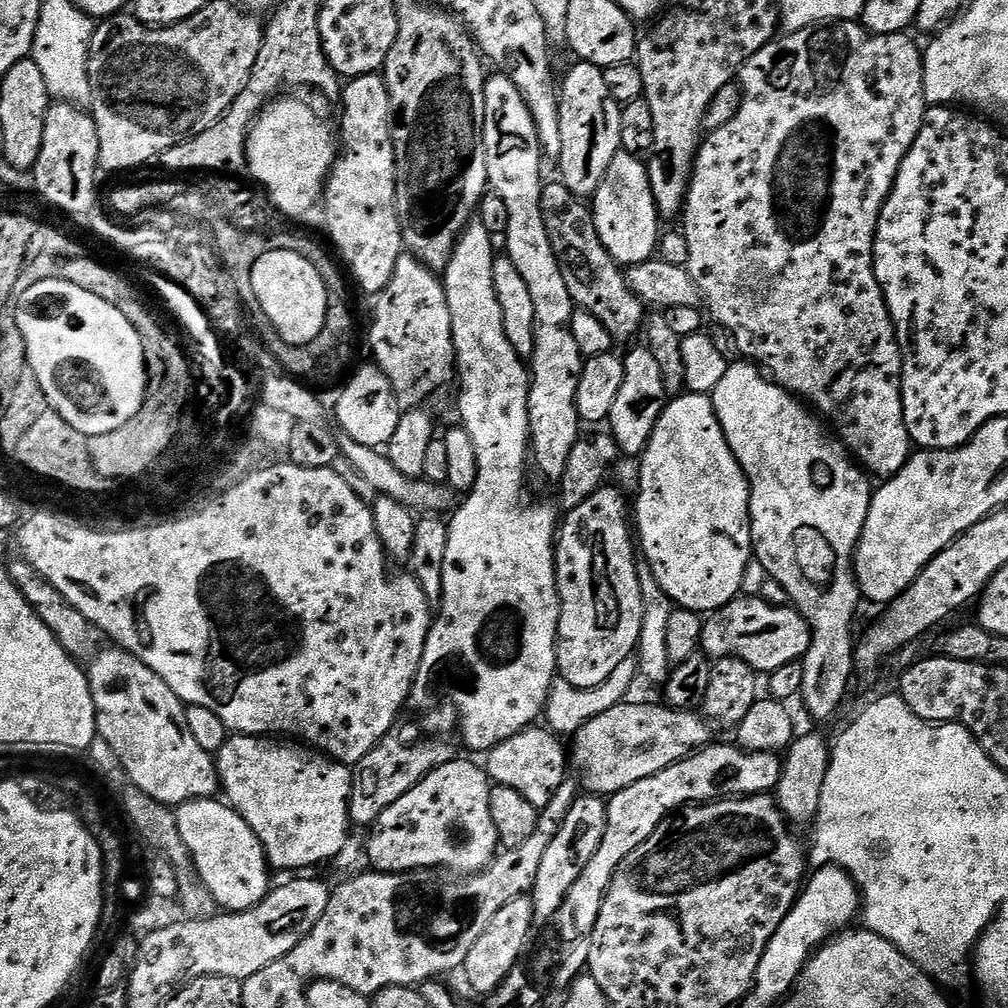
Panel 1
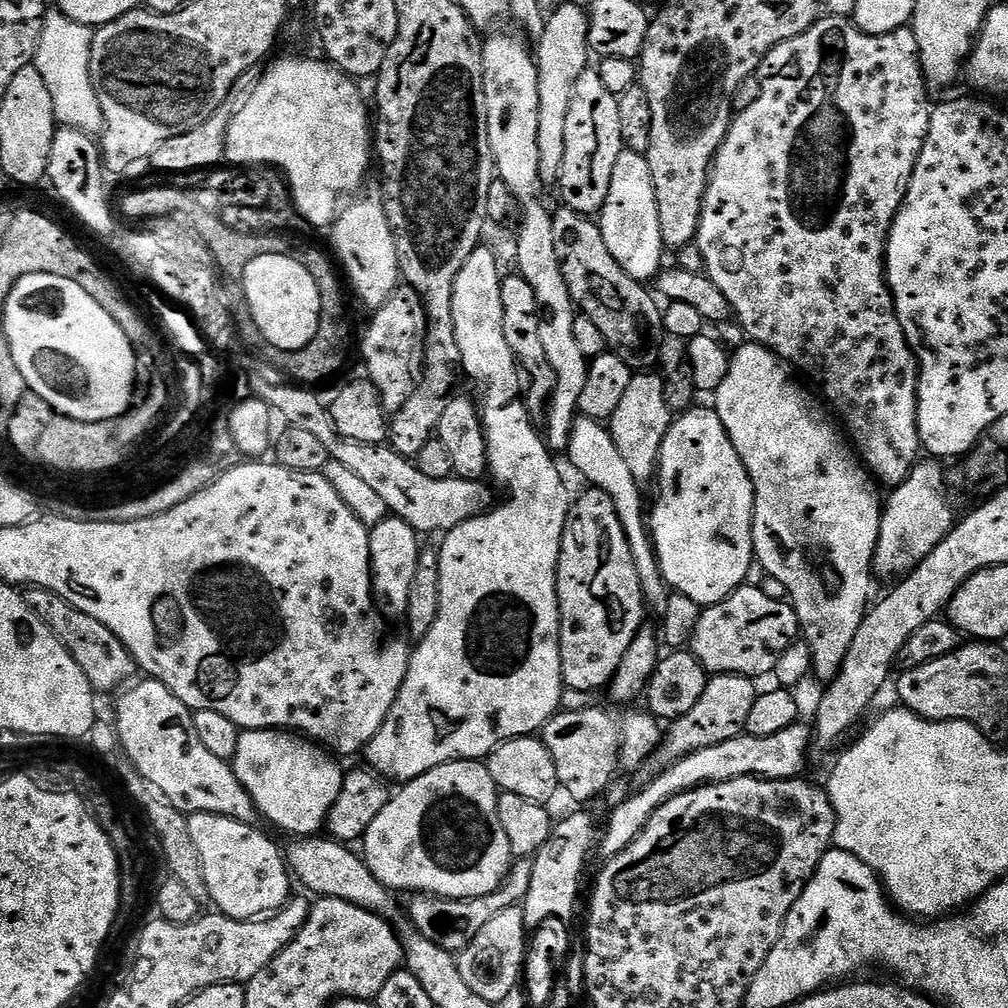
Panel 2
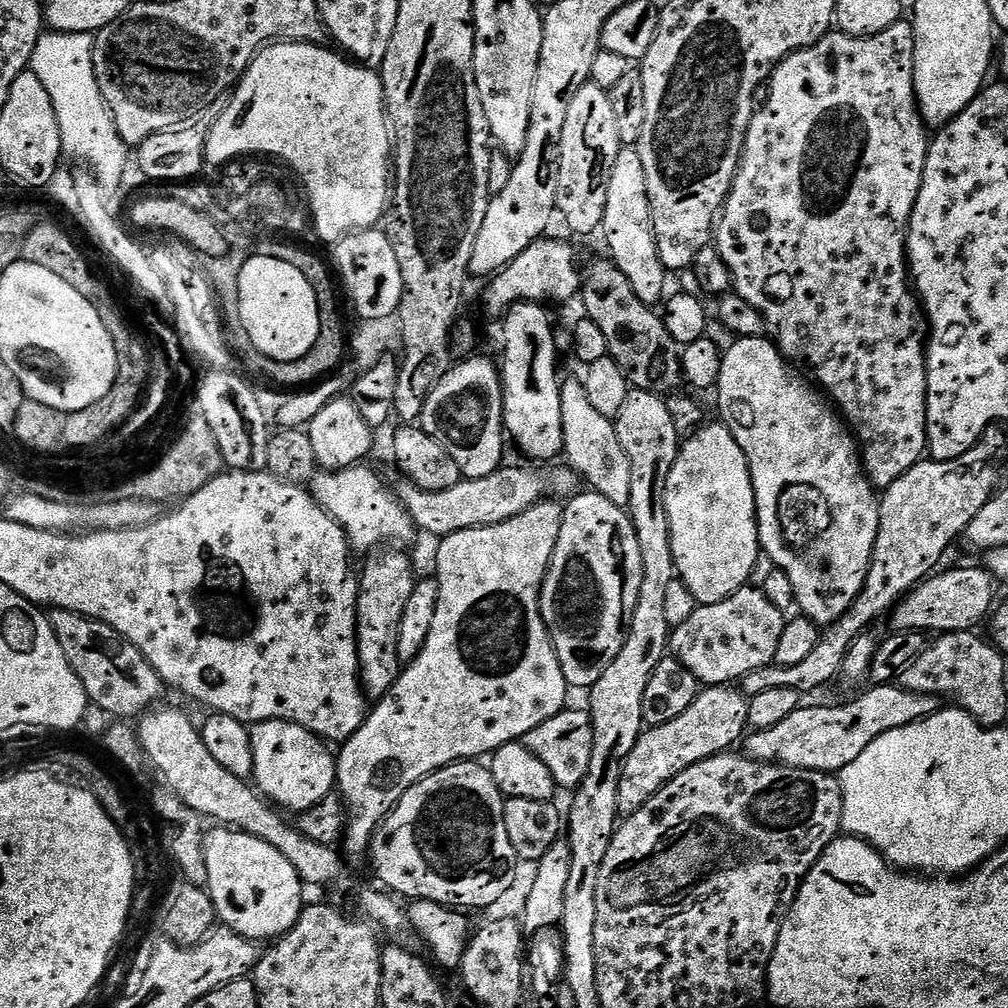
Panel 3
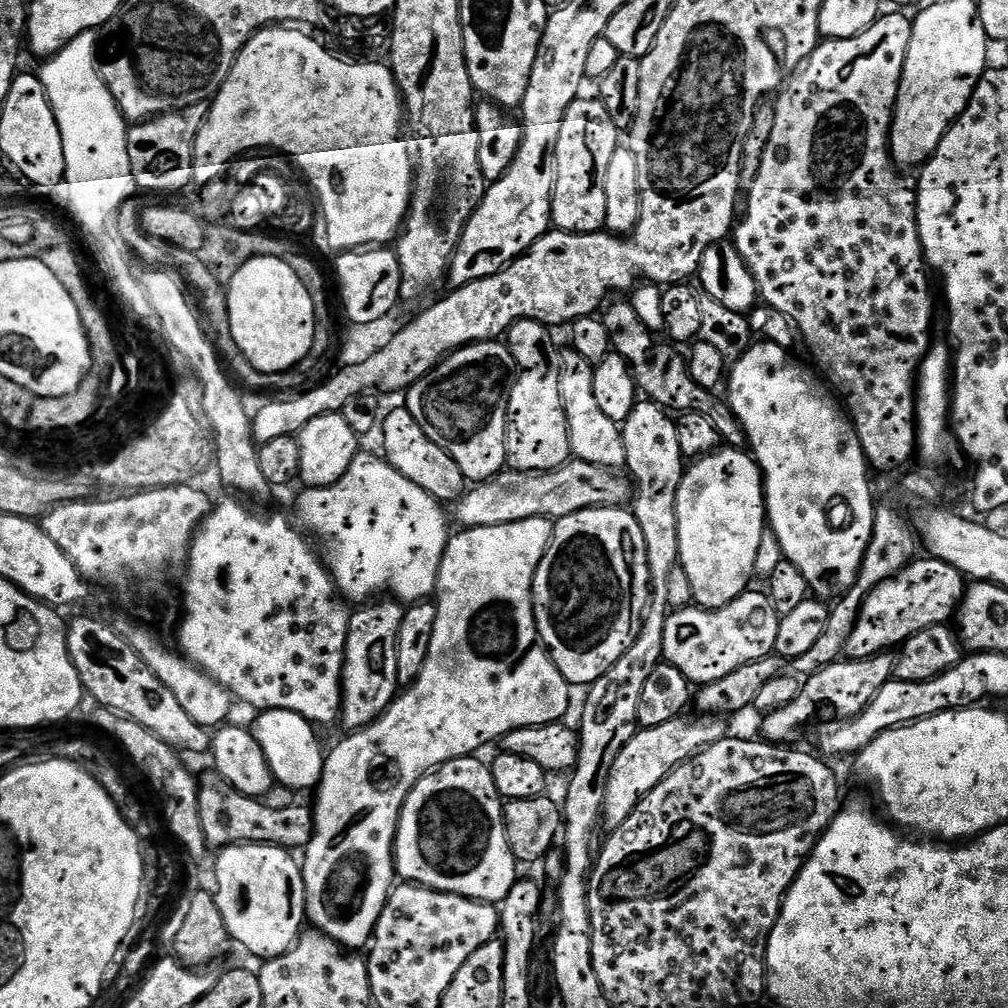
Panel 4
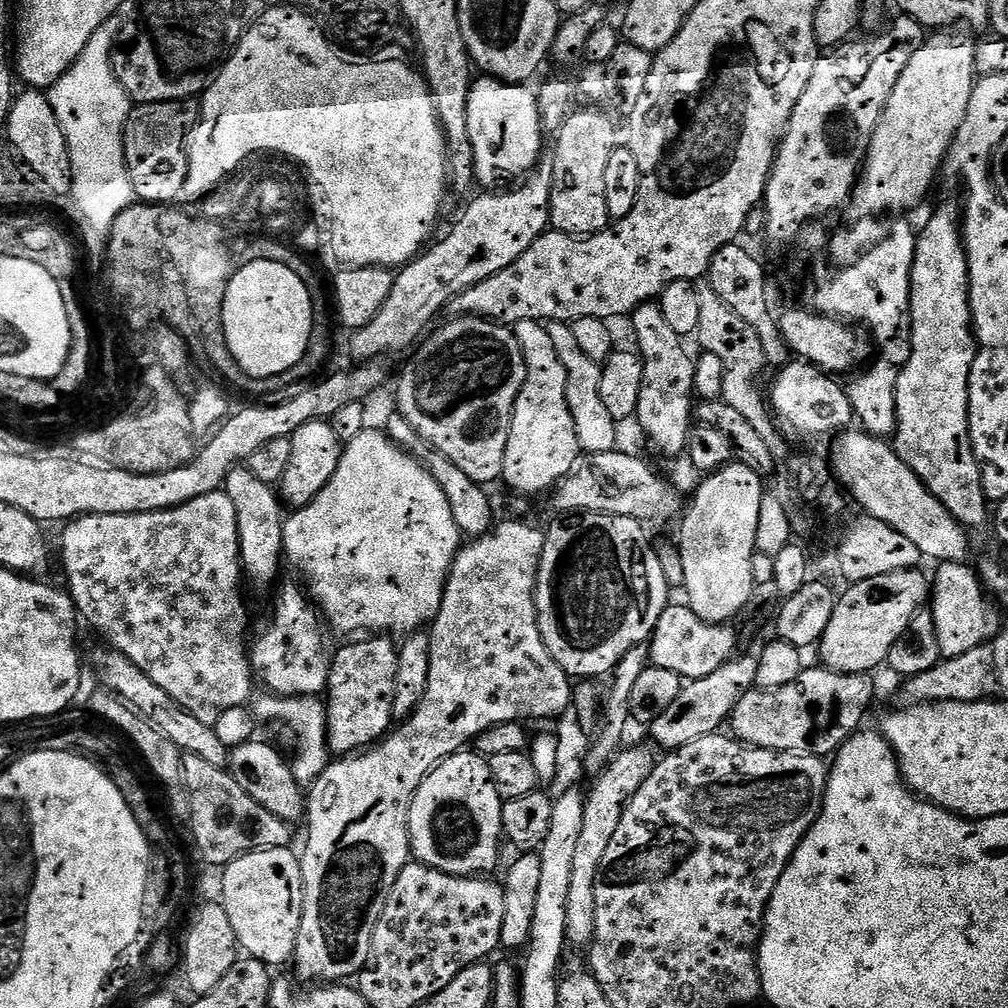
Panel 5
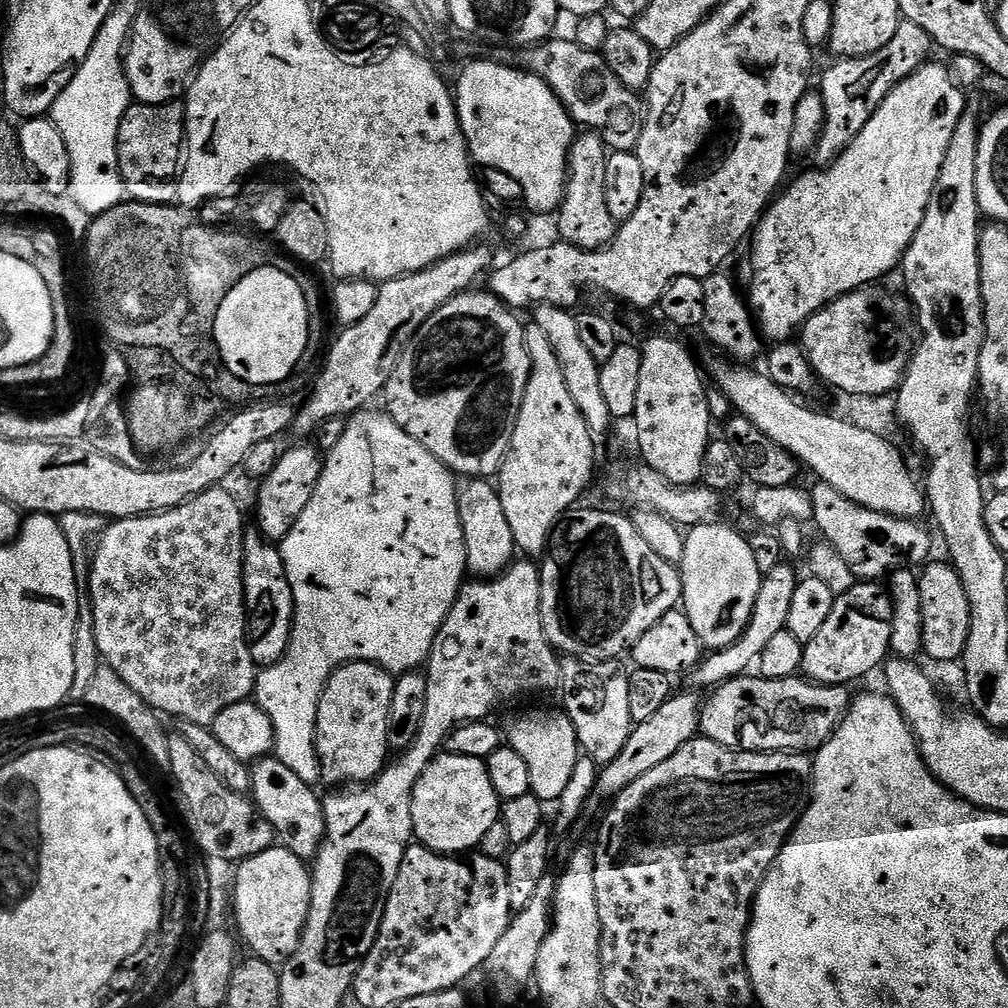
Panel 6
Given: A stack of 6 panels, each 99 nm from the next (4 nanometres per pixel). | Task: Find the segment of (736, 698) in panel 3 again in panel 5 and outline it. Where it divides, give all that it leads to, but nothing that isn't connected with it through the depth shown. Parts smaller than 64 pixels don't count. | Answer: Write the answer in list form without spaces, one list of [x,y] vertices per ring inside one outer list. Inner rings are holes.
[[[651,747],[626,748],[617,751],[604,771],[591,781],[592,789],[587,789],[584,797],[582,830],[574,846],[574,862],[570,865],[570,899],[566,902],[566,934],[572,946],[588,946],[594,939],[594,878],[598,878],[598,866],[602,866],[602,858],[610,847],[610,838],[614,838],[614,830],[618,830],[618,822],[622,822],[624,808],[630,798],[638,794],[642,782],[646,782],[656,769],[658,756]]]

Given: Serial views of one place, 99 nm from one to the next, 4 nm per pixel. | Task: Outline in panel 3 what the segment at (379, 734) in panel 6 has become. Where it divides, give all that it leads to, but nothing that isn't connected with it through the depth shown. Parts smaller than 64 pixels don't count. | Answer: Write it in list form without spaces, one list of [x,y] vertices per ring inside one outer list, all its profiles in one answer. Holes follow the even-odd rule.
[[[376,550],[367,557],[364,569],[359,569],[358,610],[356,611],[356,645],[360,659],[360,682],[373,701],[380,700],[394,686],[402,665],[398,656],[399,627],[402,614],[418,581],[412,560],[404,552]]]

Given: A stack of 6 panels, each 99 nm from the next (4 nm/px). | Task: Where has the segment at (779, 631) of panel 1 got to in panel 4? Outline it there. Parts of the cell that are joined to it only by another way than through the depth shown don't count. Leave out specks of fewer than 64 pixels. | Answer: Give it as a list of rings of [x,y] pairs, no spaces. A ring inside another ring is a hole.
[[[764,590],[743,592],[734,602],[715,610],[699,606],[675,609],[666,622],[664,660],[682,670],[693,685],[718,682],[739,667],[775,653],[780,617]]]

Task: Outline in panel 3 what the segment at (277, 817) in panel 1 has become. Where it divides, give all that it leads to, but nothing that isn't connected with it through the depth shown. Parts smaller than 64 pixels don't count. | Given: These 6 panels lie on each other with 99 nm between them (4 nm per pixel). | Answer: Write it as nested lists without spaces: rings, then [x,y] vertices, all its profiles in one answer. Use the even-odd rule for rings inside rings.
[[[267,720],[251,725],[250,731],[254,784],[273,805],[299,814],[310,810],[310,806],[318,806],[322,798],[333,795],[337,787],[336,756],[321,737],[298,726],[293,720]]]

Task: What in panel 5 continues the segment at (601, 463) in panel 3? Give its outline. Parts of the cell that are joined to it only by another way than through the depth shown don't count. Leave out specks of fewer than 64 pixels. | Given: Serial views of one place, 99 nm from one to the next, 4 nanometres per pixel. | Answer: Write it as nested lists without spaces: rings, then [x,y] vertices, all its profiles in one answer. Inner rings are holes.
[[[552,322],[547,325],[547,329],[554,342],[554,350],[558,350],[558,358],[562,358],[562,366],[566,366],[566,402],[574,418],[581,449],[585,453],[613,451],[617,447],[618,421],[610,418],[610,413],[602,403],[602,365],[594,362],[594,358],[588,357],[578,347],[571,323]]]

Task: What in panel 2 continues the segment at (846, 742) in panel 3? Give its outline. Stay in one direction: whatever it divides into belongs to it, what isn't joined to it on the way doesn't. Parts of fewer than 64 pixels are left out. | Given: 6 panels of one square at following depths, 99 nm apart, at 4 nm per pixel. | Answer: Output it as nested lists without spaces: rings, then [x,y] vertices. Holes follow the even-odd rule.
[[[804,722],[790,725],[786,730],[778,730],[778,734],[769,736],[742,735],[738,738],[730,738],[730,742],[718,742],[718,746],[706,746],[706,750],[698,750],[670,767],[664,769],[657,776],[647,781],[641,792],[628,796],[608,816],[608,829],[603,829],[602,839],[598,848],[605,852],[605,857],[617,856],[650,822],[654,810],[662,806],[670,798],[674,798],[683,792],[689,792],[695,788],[701,788],[704,784],[717,784],[726,782],[730,778],[742,778],[743,776],[760,776],[763,780],[794,780],[801,775],[800,772],[808,764],[808,748],[813,747],[814,732]]]

